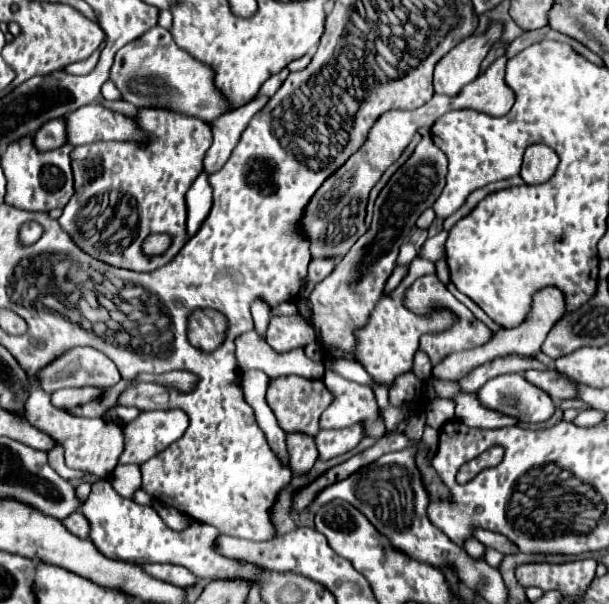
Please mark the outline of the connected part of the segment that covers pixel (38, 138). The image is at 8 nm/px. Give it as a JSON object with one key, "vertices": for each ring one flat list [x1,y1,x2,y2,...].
{"vertices":[[52,119,46,127,40,127,34,135,34,145,40,151,58,149,66,143,66,119]]}

